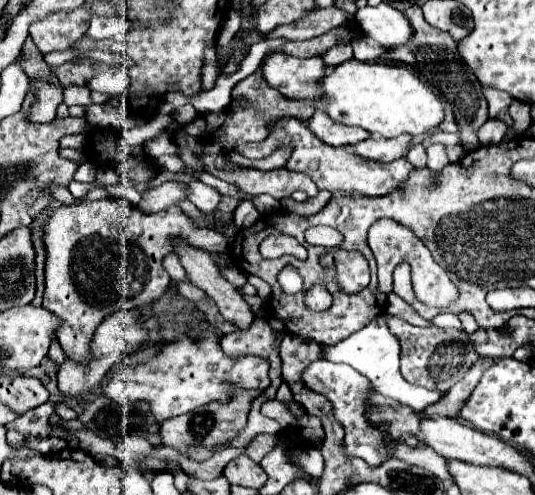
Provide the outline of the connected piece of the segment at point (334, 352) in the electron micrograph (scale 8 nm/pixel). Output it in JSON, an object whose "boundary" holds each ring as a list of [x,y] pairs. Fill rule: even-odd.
{"boundary":[[[387,313],[377,315],[377,319],[373,319],[369,325],[365,325],[363,329],[355,331],[353,335],[349,335],[347,339],[343,339],[341,343],[335,343],[331,347],[323,349],[323,357],[335,363],[347,363],[351,365],[355,371],[359,371],[363,377],[369,379],[371,387],[385,395],[391,397],[403,405],[409,405],[415,411],[421,411],[423,407],[427,407],[429,403],[435,403],[441,393],[439,391],[429,391],[423,387],[413,387],[411,383],[405,383],[399,367],[397,367],[397,359],[399,359],[399,339],[391,333],[389,325],[387,325]]]}

